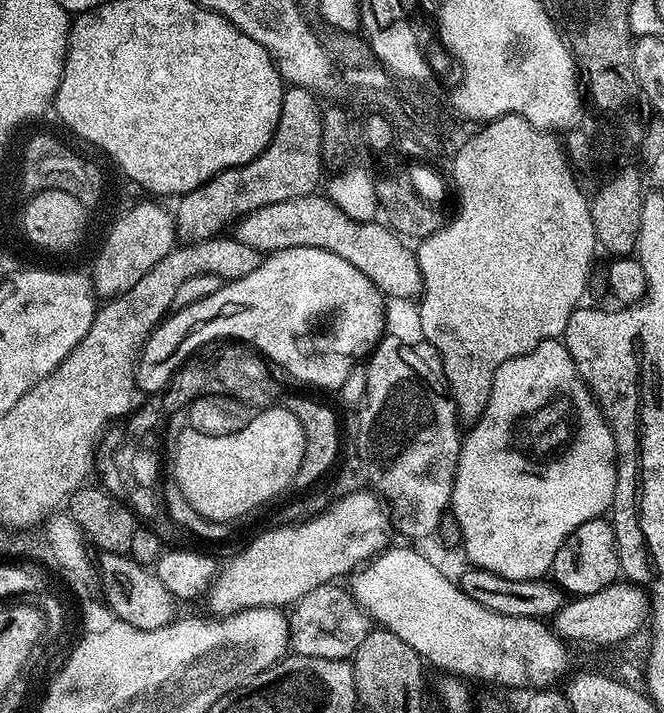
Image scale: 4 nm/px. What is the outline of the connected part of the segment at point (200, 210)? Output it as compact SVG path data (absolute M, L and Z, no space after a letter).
M285 87L282 98L282 114L278 118L278 126L274 130L272 140L249 164L240 168L227 168L210 178L202 186L192 192L185 192L175 201L174 219L176 235L181 241L195 242L211 240L219 237L223 228L231 229L233 225L260 207L271 206L274 203L285 202L287 199L311 195L320 187L320 172L322 173L322 104L316 101L317 93L306 88Z

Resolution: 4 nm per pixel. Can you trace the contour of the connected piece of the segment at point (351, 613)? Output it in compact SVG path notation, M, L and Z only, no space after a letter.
M335 583L318 586L296 601L291 609L290 648L295 655L348 660L355 656L358 646L362 646L362 638L373 631L373 621L351 591L347 587L336 587Z

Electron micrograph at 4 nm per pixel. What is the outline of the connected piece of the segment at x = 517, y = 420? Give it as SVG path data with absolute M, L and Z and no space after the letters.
M559 339L547 340L518 358L502 362L502 366L498 366L494 374L494 386L490 386L486 410L467 431L460 445L450 505L450 510L457 516L461 527L462 552L472 559L471 563L475 567L498 574L507 580L539 580L547 577L552 571L554 554L558 554L558 546L562 546L562 542L566 542L566 538L570 538L570 534L574 534L574 530L578 530L582 522L601 519L611 509L616 481L616 447L612 438L612 428L604 421L600 405L593 400L592 393L584 385L584 379L578 374L563 342Z

